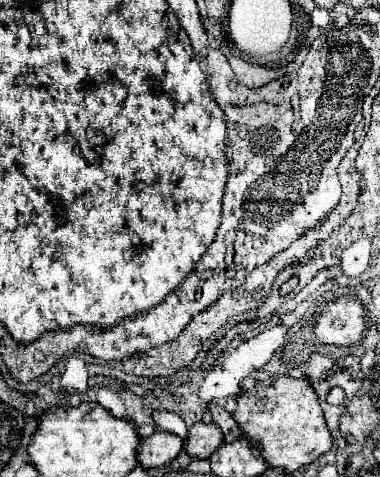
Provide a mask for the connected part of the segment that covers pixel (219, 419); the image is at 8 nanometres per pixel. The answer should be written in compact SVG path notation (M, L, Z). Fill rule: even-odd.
M210 403L208 407L210 407L210 411L212 411L212 419L214 419L214 423L220 425L220 429L222 429L226 441L238 439L238 437L242 435L242 431L238 429L238 423L234 421L232 413L228 413L224 407L220 407L220 405L216 405L216 403ZM232 429L234 429L234 433L232 433Z

